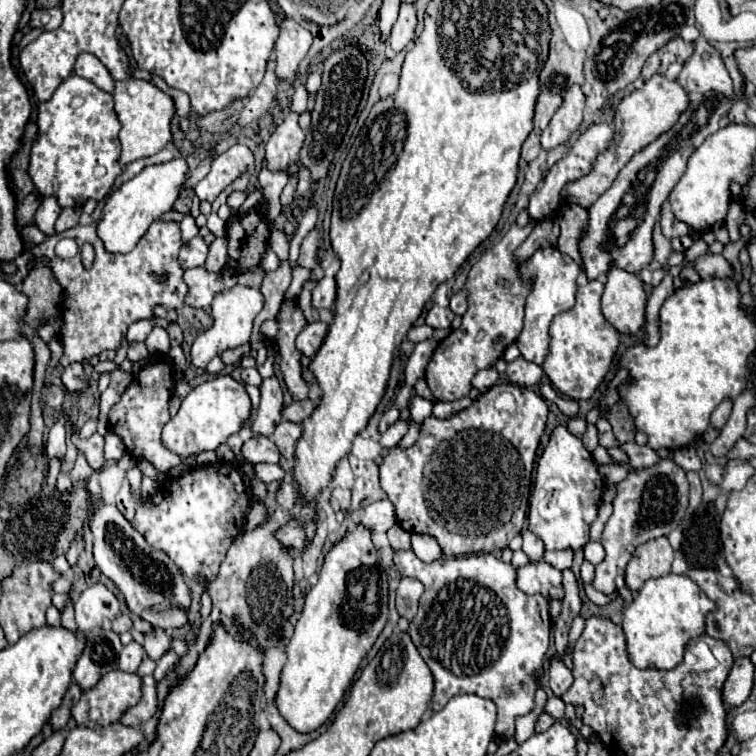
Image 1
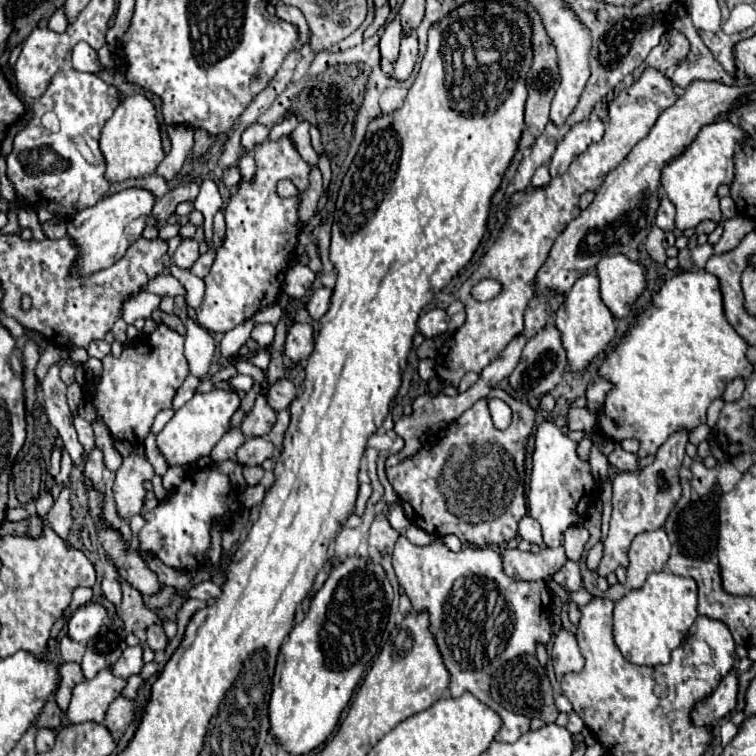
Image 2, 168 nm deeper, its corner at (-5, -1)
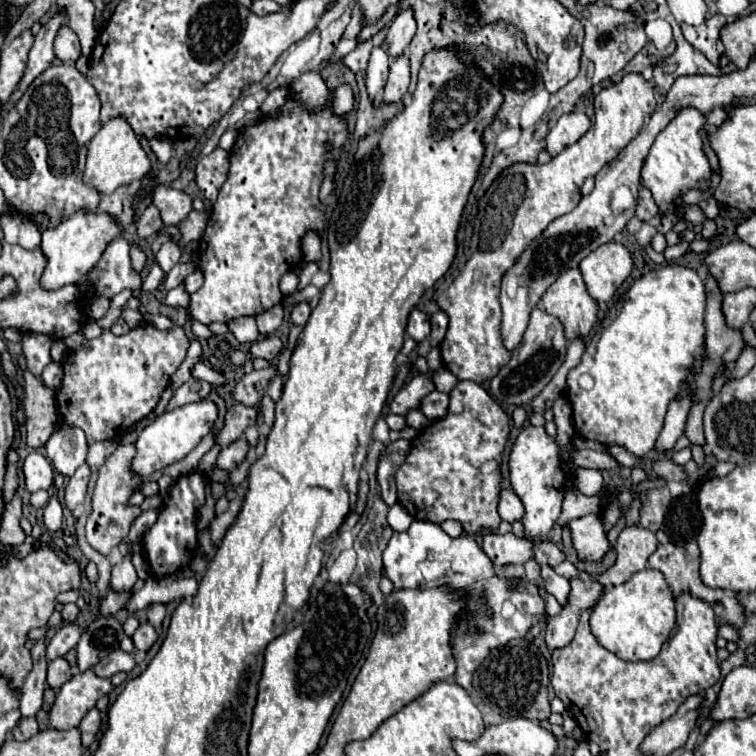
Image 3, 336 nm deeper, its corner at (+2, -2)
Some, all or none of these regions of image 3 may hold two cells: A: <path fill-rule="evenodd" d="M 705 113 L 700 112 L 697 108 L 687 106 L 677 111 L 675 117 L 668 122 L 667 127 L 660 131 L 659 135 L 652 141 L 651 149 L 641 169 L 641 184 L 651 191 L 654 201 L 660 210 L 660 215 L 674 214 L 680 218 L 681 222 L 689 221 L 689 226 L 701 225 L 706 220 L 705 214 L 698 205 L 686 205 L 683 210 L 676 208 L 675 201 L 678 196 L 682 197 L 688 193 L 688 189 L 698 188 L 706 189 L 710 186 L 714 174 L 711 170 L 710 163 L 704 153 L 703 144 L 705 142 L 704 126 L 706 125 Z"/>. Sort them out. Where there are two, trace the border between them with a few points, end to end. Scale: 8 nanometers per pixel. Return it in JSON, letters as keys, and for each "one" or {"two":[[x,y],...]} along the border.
{"A":"one"}

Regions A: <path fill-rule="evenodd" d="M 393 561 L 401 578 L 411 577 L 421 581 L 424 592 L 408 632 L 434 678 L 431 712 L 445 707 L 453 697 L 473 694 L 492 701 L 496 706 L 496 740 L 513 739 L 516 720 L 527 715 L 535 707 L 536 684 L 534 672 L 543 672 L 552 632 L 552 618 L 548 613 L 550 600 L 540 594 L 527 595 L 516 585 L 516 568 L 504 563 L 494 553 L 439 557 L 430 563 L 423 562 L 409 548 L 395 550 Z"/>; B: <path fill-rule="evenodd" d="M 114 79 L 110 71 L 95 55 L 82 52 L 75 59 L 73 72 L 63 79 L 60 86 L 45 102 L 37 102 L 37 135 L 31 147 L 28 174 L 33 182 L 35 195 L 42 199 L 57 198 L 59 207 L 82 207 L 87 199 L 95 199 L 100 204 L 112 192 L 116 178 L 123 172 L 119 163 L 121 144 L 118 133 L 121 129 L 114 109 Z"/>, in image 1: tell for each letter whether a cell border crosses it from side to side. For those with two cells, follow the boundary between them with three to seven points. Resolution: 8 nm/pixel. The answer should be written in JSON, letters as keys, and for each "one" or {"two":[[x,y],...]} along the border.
{"A":"one","B":{"two":[[73,72],[88,78],[103,90],[111,93]]}}

